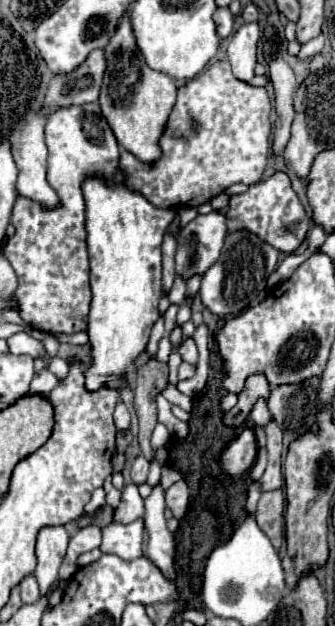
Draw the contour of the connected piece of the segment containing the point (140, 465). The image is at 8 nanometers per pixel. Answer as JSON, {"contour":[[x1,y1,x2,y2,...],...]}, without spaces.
{"contour":[[140,453,134,463,132,463,132,481,138,485,138,483,144,483,146,477,148,477,148,469,150,469,150,461]]}

